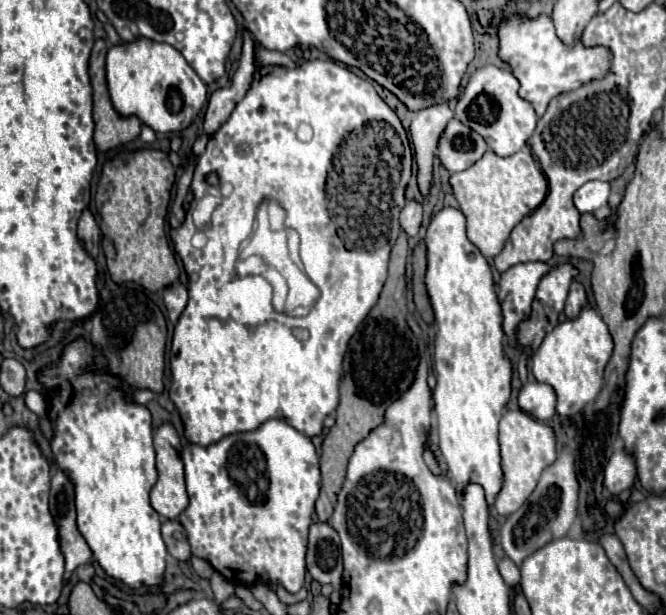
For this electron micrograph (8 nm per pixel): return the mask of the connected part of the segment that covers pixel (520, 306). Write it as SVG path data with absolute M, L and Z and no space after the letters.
M526 262L508 268L498 282L498 302L502 308L502 330L508 336L508 344L516 346L516 330L520 322L530 318L536 286L548 272L544 262Z

